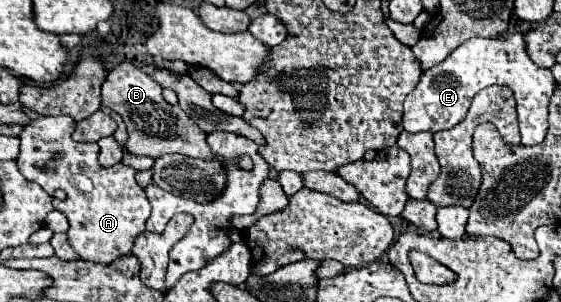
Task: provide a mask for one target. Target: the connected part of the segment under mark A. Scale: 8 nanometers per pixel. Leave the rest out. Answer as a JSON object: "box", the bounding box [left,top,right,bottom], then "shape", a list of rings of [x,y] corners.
{"box":[18,116,150,264],"shape":[[[42,116],[32,120],[20,132],[18,168],[30,182],[42,186],[54,200],[54,210],[62,212],[70,228],[66,232],[72,250],[88,262],[112,264],[124,254],[132,254],[134,238],[146,230],[150,202],[144,190],[136,184],[136,170],[124,164],[104,168],[98,164],[96,143],[72,140],[74,118]]]}

